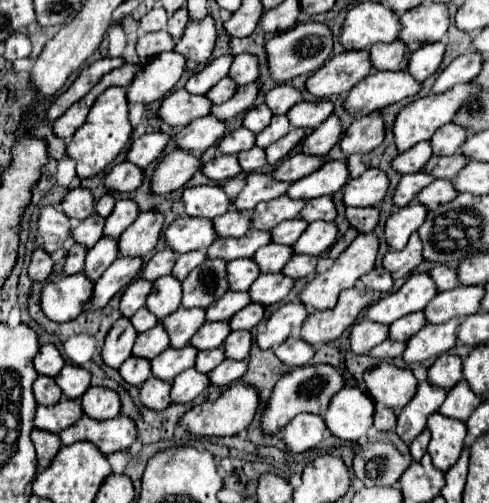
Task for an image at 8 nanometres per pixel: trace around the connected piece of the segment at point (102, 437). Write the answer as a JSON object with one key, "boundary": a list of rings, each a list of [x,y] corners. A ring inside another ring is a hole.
{"boundary":[[[84,416],[68,430],[60,432],[60,442],[64,446],[82,440],[92,442],[106,456],[128,448],[136,440],[136,424],[126,416],[116,416],[114,420],[102,420],[102,422]]]}

